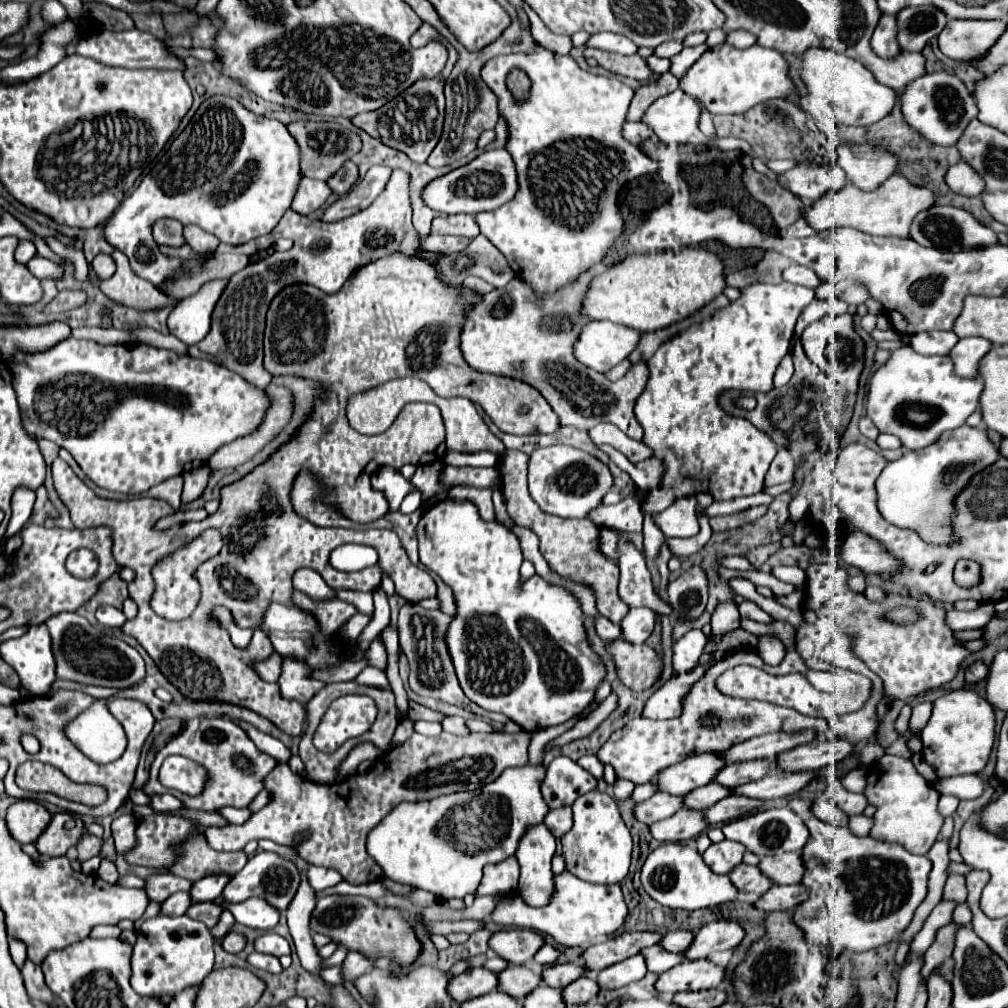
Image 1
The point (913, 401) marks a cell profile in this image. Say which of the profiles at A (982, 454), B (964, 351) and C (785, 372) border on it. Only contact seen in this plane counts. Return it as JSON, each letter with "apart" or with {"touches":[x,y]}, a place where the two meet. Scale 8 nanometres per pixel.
{"A":{"touches":[937,439]},"B":{"touches":[955,373]},"C":"apart"}

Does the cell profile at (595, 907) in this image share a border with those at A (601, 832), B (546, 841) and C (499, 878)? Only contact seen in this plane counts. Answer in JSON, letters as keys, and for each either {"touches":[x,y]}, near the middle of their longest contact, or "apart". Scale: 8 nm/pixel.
{"A":{"touches":[589,881]},"B":{"touches":[538,906]},"C":{"touches":[509,891]}}

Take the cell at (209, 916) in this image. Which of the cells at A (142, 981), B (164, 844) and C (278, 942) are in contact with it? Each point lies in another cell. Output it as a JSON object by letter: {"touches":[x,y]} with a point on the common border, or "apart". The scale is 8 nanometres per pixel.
{"A":{"touches":[198,921]},"B":"apart","C":"apart"}

